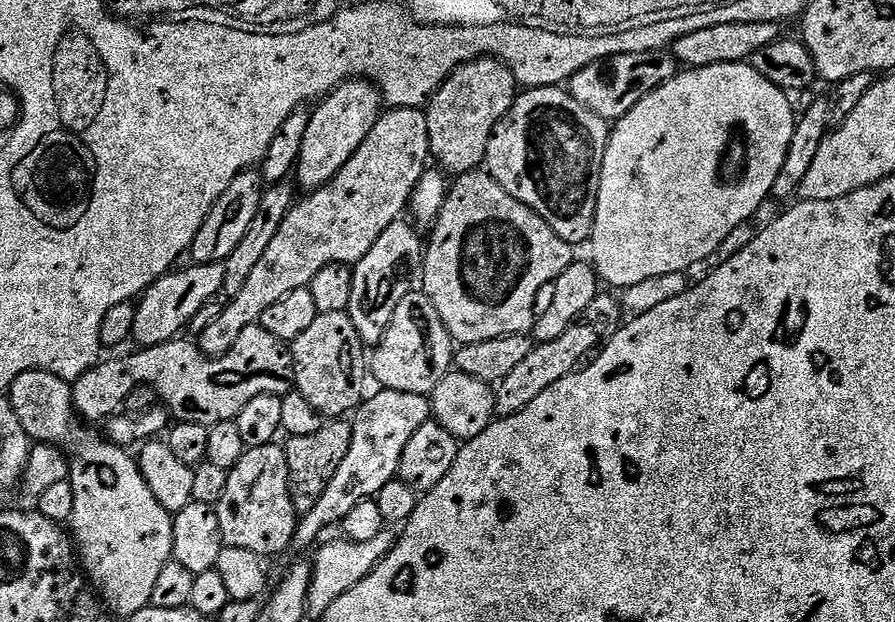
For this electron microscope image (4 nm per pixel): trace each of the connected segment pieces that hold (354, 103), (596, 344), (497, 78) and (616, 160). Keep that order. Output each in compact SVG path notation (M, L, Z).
M363 78L346 80L333 88L315 105L310 126L306 126L306 134L302 138L302 146L296 159L294 180L304 190L315 190L323 184L329 184L338 170L342 170L342 166L350 162L354 150L362 146L366 134L370 134L381 111L382 97L379 88Z
M597 294L594 302L590 302L590 306L586 306L583 317L575 324L571 324L566 330L566 334L545 344L537 343L532 352L495 385L496 416L503 418L513 416L515 412L521 412L526 406L530 406L530 402L534 402L534 398L538 398L538 394L542 394L542 390L554 386L554 382L575 372L577 368L581 367L585 357L595 353L601 347L602 341L616 331L621 323L619 320L619 302L612 296Z
M477 58L460 64L426 105L431 159L453 177L477 171L484 164L494 126L508 113L517 95L516 79L501 60Z
M722 62L721 64L710 64L702 66L701 68L685 67L683 70L677 71L676 76L670 78L666 83L655 88L653 92L646 94L638 103L624 115L621 120L615 121L611 125L608 134L608 145L604 151L602 158L602 166L600 167L600 185L596 191L596 213L594 214L594 222L592 223L592 234L590 237L590 245L592 244L592 257L590 263L596 269L596 275L601 281L604 280L608 284L613 284L616 288L636 288L639 284L644 284L647 280L656 280L659 276L672 276L675 272L684 272L687 268L692 268L695 264L703 262L707 256L712 256L724 244L724 239L735 230L739 224L744 224L747 220L751 221L755 217L756 212L762 206L762 202L769 199L774 192L774 178L782 170L782 162L786 160L786 154L790 150L790 142L794 138L794 130L796 129L796 122L798 119L798 112L792 109L789 93L783 88L774 86L774 82L770 82L766 78L762 78L762 74L758 74L758 70L752 68L751 63L748 62Z

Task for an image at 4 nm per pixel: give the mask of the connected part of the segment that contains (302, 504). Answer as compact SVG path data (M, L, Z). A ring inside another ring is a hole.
M332 418L324 422L321 429L316 430L314 434L287 437L288 444L283 445L283 450L288 467L288 489L297 514L309 512L314 502L322 498L322 490L330 486L330 478L334 478L338 466L341 466L347 451L350 450L351 434L352 425L347 419Z

